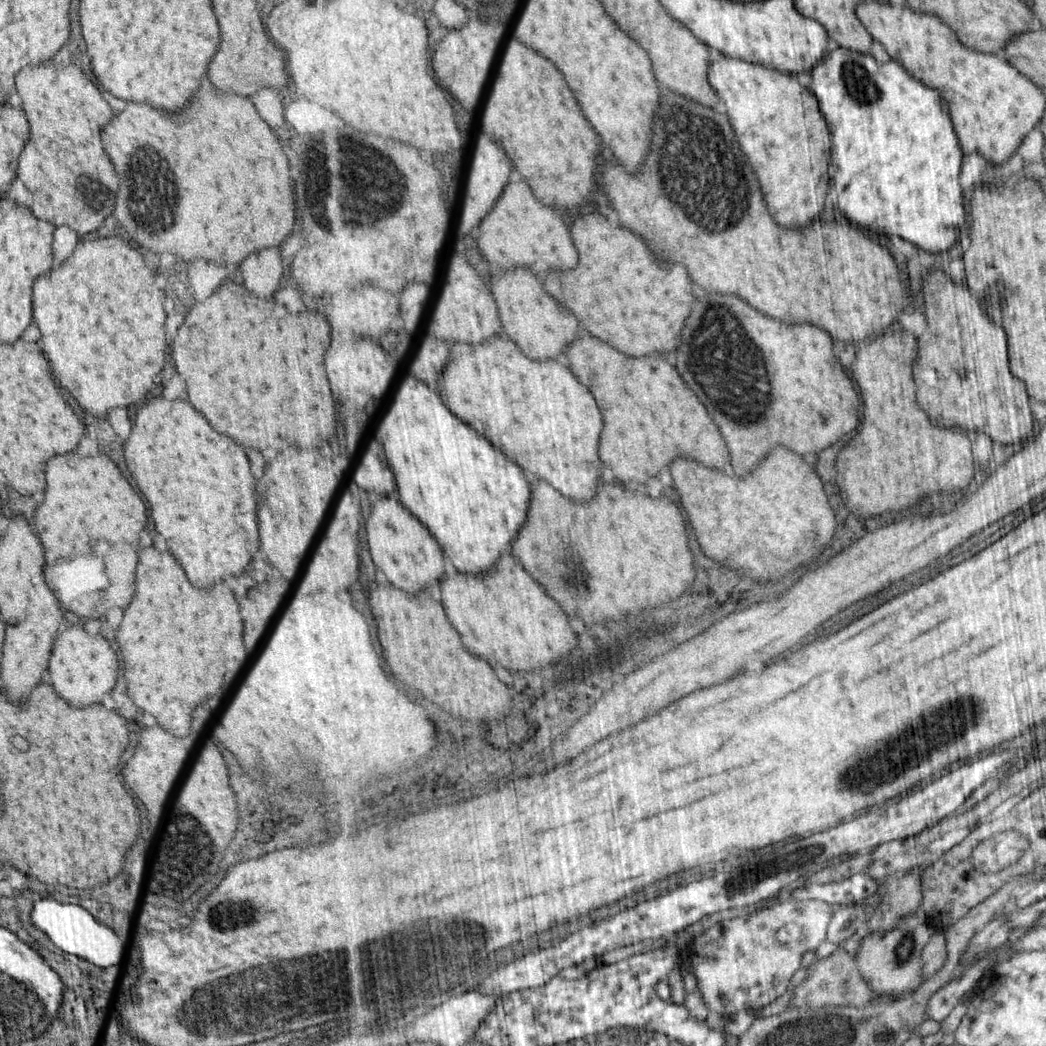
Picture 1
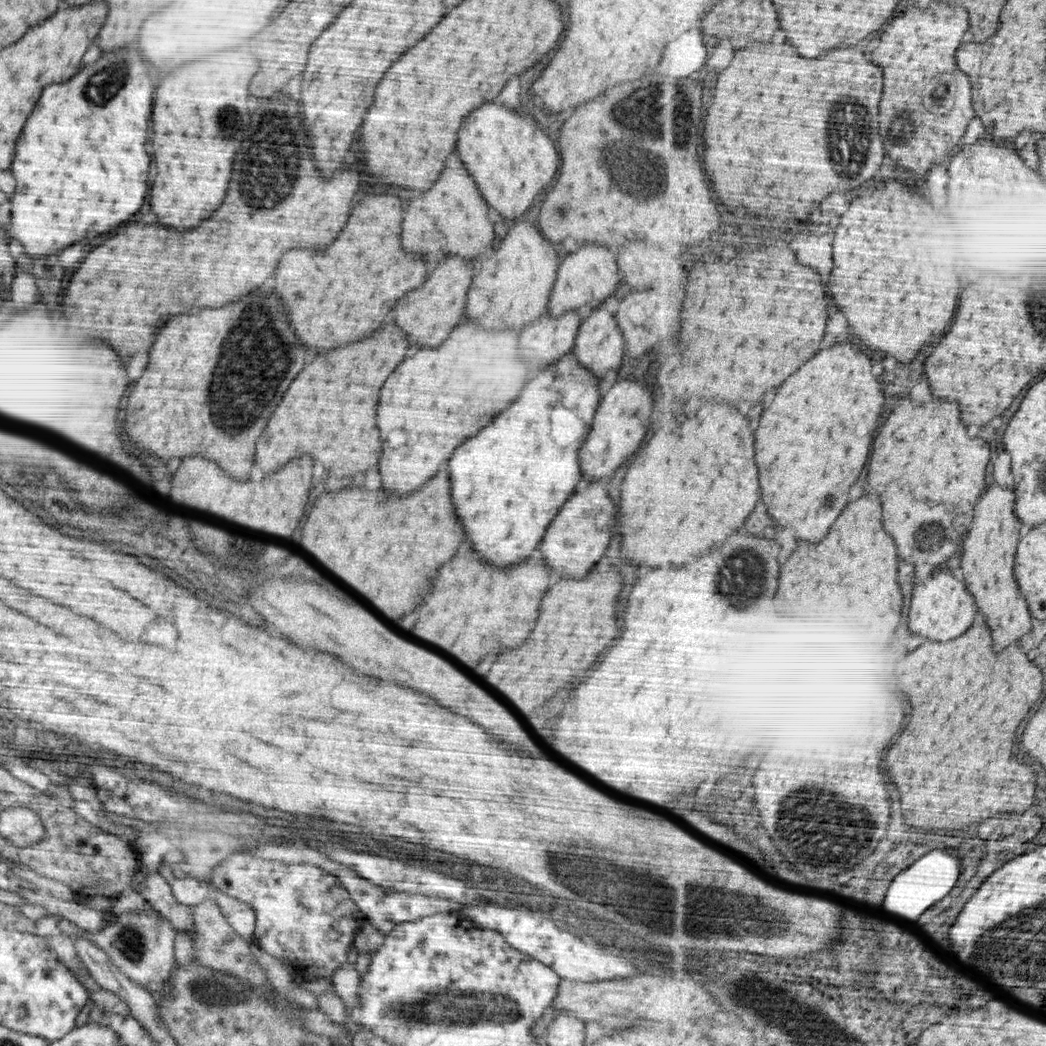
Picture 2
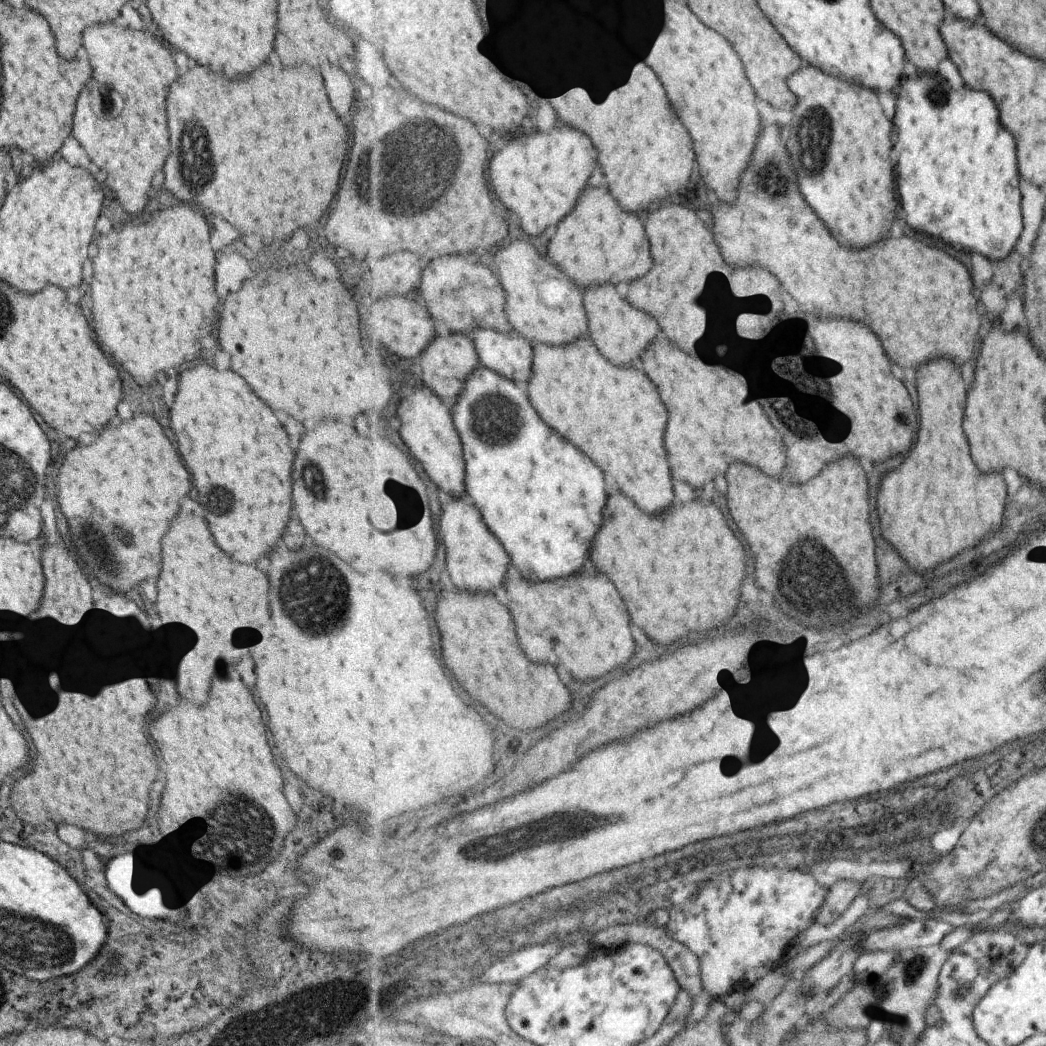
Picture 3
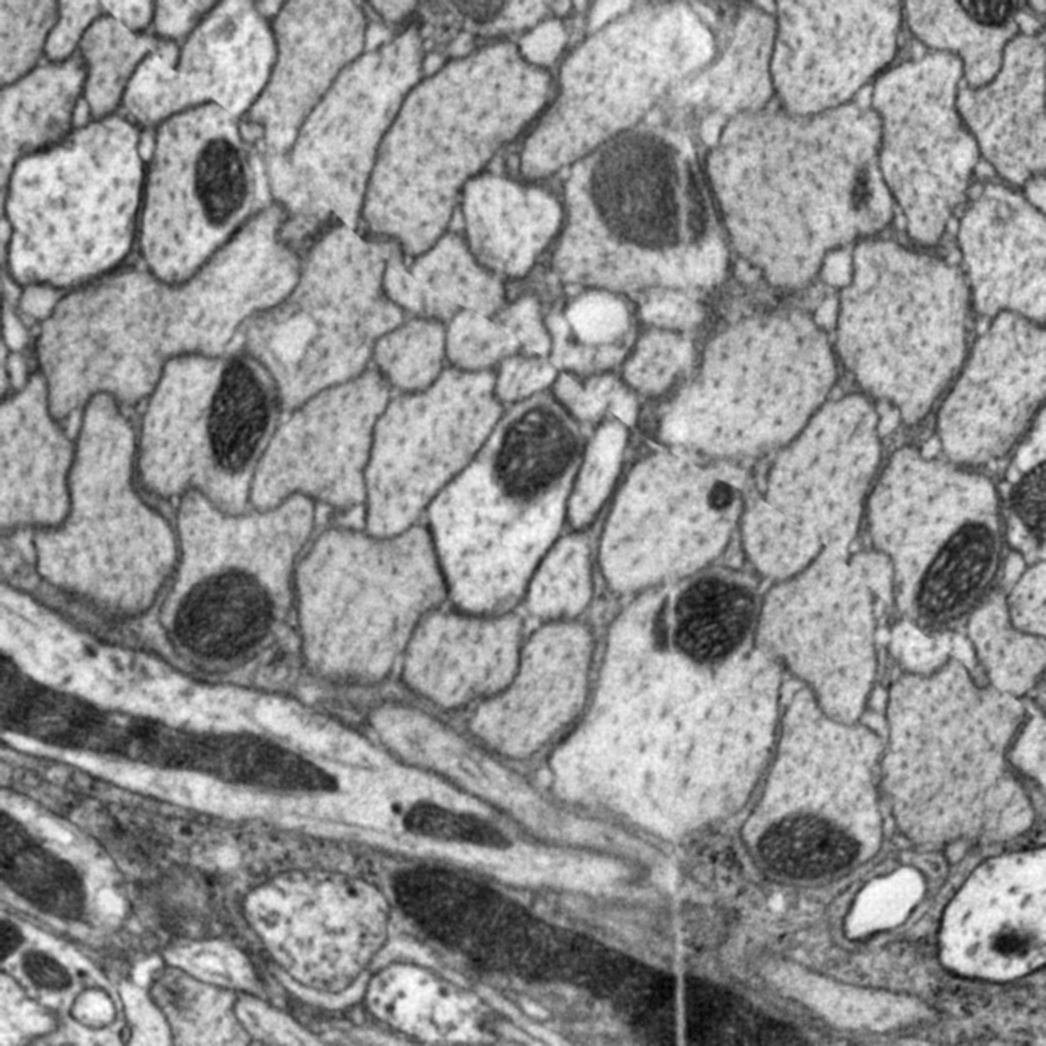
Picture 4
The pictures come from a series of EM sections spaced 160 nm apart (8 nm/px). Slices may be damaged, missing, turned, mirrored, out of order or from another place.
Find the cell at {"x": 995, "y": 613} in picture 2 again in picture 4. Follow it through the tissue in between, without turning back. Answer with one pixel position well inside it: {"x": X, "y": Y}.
{"x": 1014, "y": 662}

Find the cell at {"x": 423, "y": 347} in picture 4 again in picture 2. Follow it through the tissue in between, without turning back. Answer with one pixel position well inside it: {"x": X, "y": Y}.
{"x": 425, "y": 316}

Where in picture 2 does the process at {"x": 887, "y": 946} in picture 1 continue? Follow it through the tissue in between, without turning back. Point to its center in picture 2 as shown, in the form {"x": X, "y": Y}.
{"x": 140, "y": 944}

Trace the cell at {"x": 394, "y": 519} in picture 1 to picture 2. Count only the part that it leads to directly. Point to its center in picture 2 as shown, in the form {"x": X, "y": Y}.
{"x": 574, "y": 541}

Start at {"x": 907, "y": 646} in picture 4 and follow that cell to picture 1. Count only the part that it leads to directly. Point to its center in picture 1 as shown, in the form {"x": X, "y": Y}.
{"x": 83, "y": 668}

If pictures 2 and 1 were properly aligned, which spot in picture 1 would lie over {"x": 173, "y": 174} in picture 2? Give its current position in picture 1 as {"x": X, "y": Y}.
{"x": 807, "y": 198}

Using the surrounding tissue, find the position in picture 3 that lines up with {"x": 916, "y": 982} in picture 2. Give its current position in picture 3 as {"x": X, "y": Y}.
{"x": 140, "y": 1000}

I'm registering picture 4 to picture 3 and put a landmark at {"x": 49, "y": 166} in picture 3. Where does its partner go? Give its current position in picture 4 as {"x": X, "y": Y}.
{"x": 1008, "y": 176}

